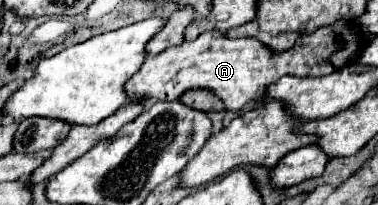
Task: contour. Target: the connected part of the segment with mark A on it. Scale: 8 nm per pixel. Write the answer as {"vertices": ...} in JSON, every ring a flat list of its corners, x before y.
{"vertices":[[348,23,320,27,312,35,298,37,296,45,284,53,268,51,256,39,228,39,224,33,204,31,190,43,168,47,166,51,148,57,140,71,126,81,126,95,130,101,176,101,190,89,214,91,230,111,240,111,246,103,258,101,266,85,276,83,284,75,294,77,320,77,348,65,362,49,360,37]]}

